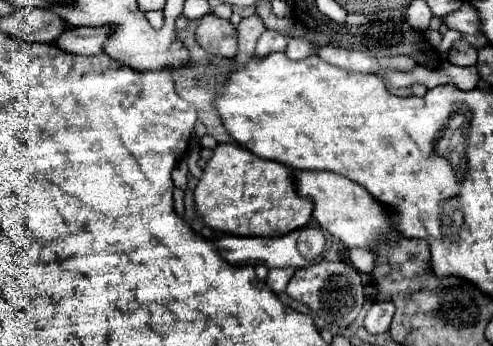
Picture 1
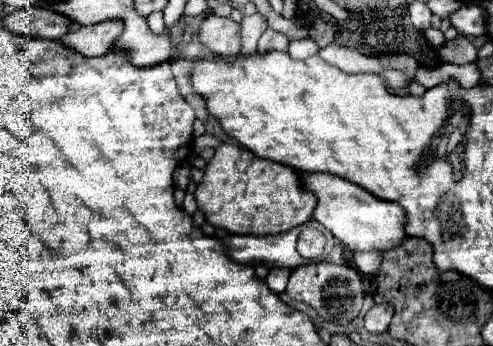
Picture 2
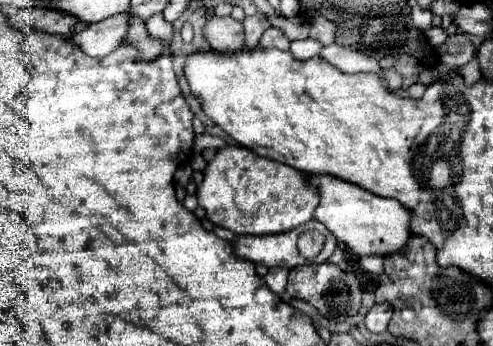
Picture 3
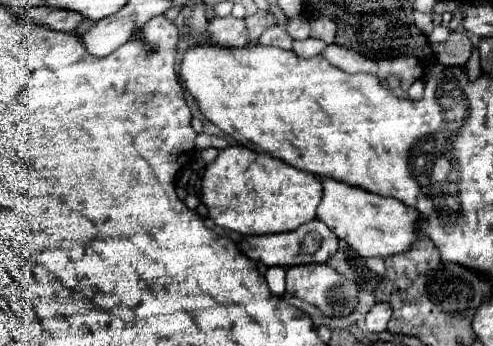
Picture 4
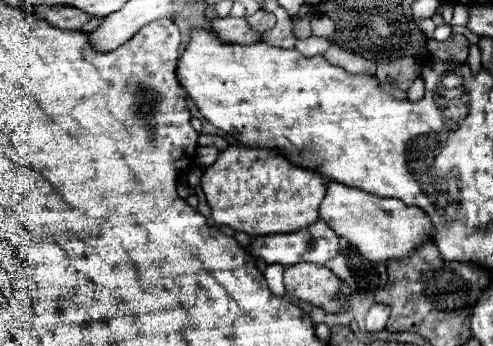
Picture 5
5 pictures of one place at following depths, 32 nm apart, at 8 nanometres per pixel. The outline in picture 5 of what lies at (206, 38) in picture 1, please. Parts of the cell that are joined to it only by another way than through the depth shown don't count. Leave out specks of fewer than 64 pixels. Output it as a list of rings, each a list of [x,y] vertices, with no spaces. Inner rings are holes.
[[[216,18],[210,24],[210,30],[214,30],[224,42],[234,44],[254,44],[262,40],[262,34],[254,32],[246,18]]]

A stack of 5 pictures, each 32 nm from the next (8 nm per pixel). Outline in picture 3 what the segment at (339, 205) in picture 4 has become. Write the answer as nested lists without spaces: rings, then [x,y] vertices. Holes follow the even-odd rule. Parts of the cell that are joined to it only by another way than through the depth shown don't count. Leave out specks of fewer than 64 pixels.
[[[312,176],[312,182],[320,190],[320,204],[314,212],[314,218],[320,220],[340,242],[344,242],[358,256],[388,256],[402,252],[408,246],[408,240],[414,236],[410,232],[412,212],[398,200],[376,196],[356,184],[348,184],[334,176]]]

